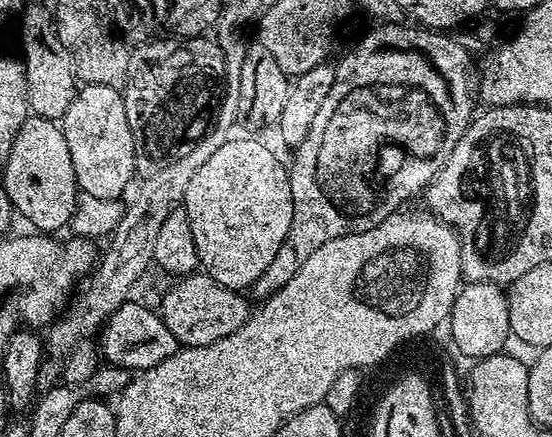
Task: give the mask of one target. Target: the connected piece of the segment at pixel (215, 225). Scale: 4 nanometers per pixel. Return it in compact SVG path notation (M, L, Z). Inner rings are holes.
M233 138L226 145L221 146L205 163L200 170L192 177L192 182L188 185L187 193L184 194L181 207L186 209L188 214L188 222L192 222L192 238L196 238L196 254L198 255L198 263L201 271L212 277L216 282L220 282L220 286L228 286L235 290L249 289L255 282L256 278L260 278L260 274L264 274L264 270L268 270L268 266L272 263L272 258L276 258L276 254L280 250L280 246L284 242L284 238L288 238L288 230L292 226L292 210L294 203L292 202L292 190L290 189L290 174L287 165L278 161L278 156L266 144L261 144L258 140L240 140L241 138Z

